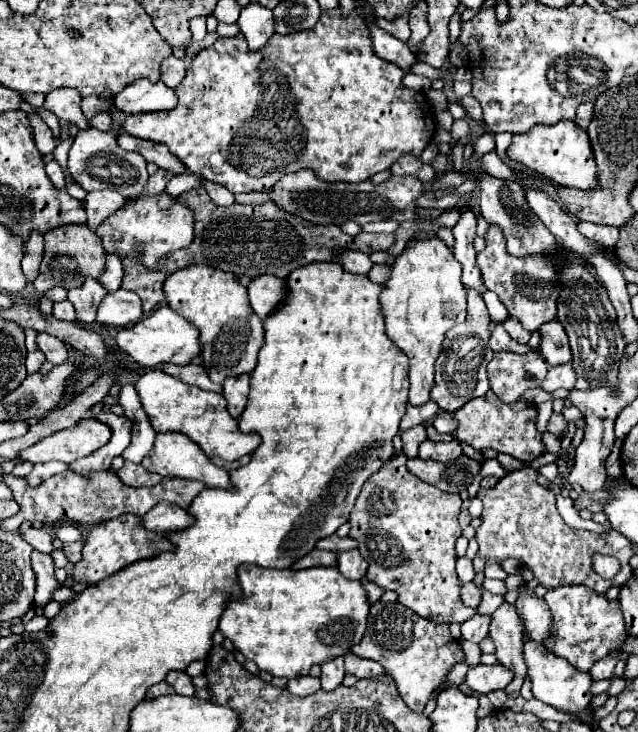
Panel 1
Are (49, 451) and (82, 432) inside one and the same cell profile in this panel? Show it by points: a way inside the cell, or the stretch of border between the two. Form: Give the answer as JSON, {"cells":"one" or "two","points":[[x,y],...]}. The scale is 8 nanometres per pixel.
{"cells":"one","points":[[64,436]]}

